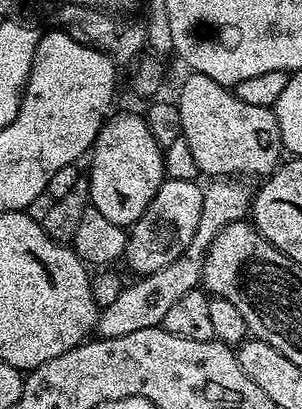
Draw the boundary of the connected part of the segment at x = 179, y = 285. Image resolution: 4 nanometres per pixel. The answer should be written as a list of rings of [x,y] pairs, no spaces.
[[[216,178],[207,185],[202,194],[202,214],[198,218],[198,230],[190,239],[190,244],[174,262],[170,262],[162,270],[133,279],[125,283],[122,294],[111,306],[99,309],[96,317],[95,335],[101,340],[106,338],[122,338],[122,334],[135,334],[137,330],[150,330],[161,327],[166,313],[184,295],[197,291],[204,278],[204,259],[208,253],[210,242],[218,238],[218,234],[226,226],[245,219],[249,215],[254,199],[253,189],[247,188],[240,178]]]

